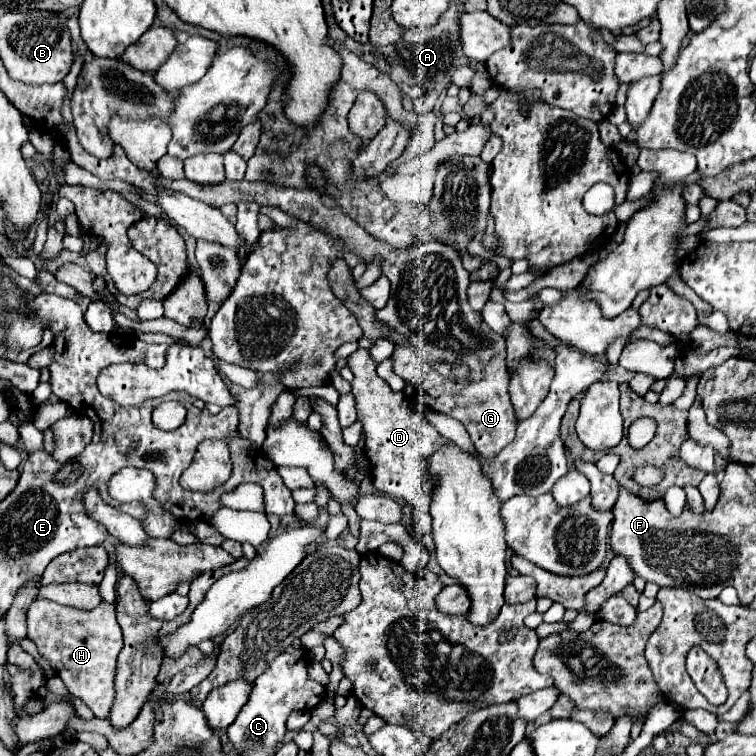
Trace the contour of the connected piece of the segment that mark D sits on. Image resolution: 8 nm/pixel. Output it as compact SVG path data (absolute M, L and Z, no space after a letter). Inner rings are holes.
M358 348L354 354L350 354L346 358L346 366L352 370L354 380L352 380L352 394L356 396L356 410L358 410L358 420L364 426L364 444L366 444L366 456L372 464L372 480L374 486L394 498L404 498L412 504L414 512L412 512L412 520L414 520L414 528L416 532L424 538L422 544L426 550L434 548L432 542L432 532L430 532L430 480L426 480L426 456L430 456L430 452L434 452L434 444L438 444L438 430L418 412L414 412L404 394L394 394L392 388L376 374L376 362L370 358L370 352L366 348Z

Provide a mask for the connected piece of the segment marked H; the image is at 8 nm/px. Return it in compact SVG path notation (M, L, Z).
M38 598L30 604L26 612L26 628L28 628L28 638L36 644L40 656L58 672L70 694L80 698L98 718L107 719L110 704L114 700L114 674L116 674L116 658L122 650L122 630L116 622L116 608L114 604L98 604L92 610L82 610L82 608L70 608L56 604L46 598Z

